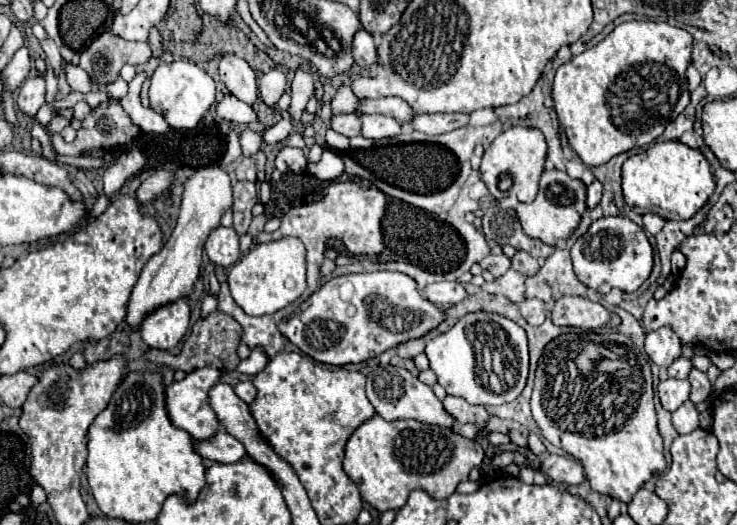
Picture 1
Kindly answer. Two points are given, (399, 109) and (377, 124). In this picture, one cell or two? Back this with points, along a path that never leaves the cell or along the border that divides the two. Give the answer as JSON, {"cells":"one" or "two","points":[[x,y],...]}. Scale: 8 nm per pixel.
{"cells":"two","points":[[361,117],[362,115],[386,114],[387,116],[392,116],[400,125],[403,126]]}

